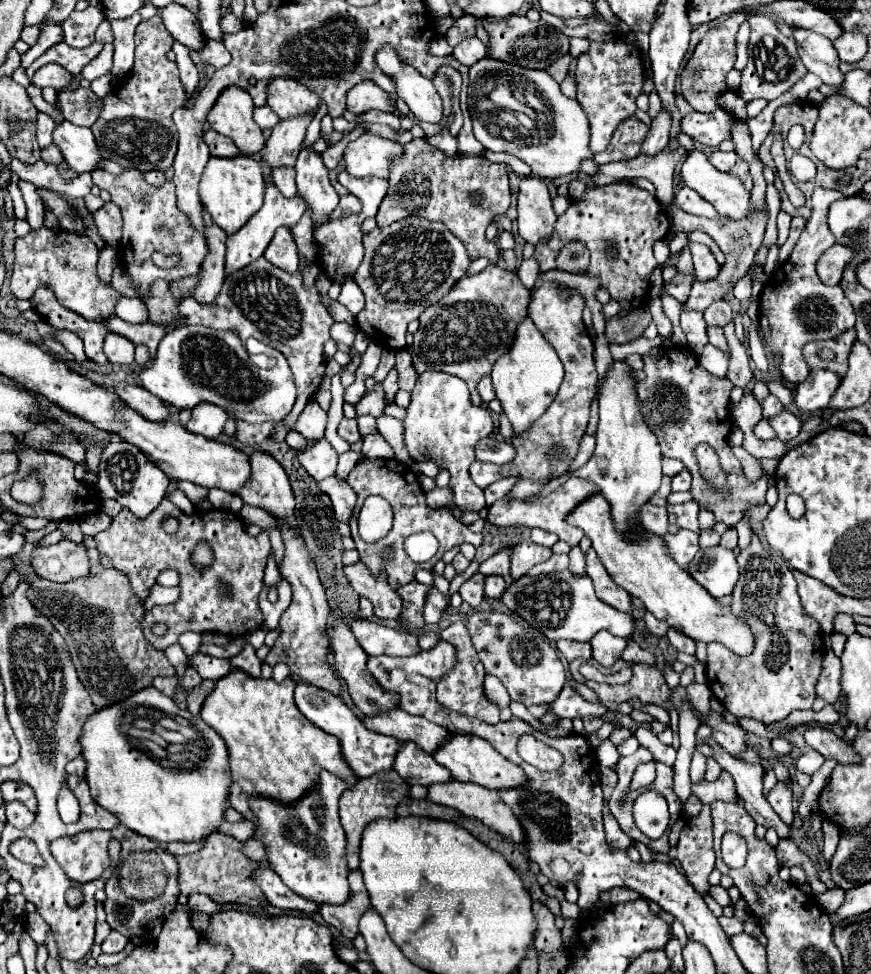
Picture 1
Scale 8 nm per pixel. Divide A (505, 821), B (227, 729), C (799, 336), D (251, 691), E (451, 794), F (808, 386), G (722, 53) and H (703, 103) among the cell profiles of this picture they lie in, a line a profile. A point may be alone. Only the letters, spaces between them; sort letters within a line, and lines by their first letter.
A E
B D
C
F
G H

